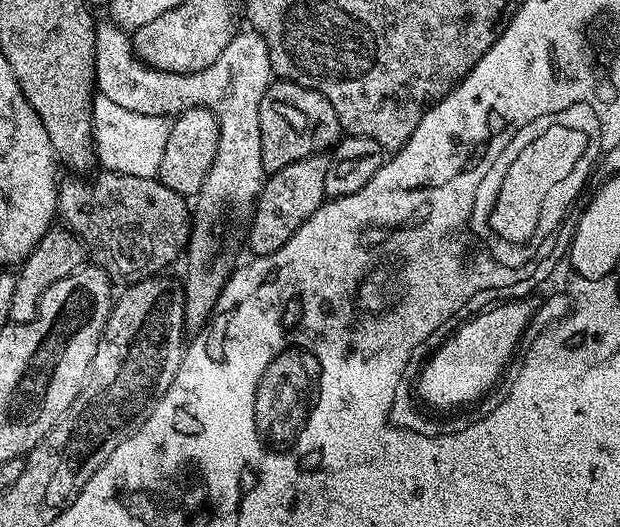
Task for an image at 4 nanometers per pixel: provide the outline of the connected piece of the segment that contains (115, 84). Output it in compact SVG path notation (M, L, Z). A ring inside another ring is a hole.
M99 24L96 28L94 60L94 84L101 96L112 99L112 103L125 107L127 111L171 119L189 109L210 109L220 127L216 159L208 171L208 179L204 179L202 192L196 198L196 224L191 228L190 244L186 247L184 257L184 329L187 334L193 335L200 332L214 316L218 296L232 272L232 265L218 254L218 237L210 228L221 219L226 208L249 206L262 189L264 170L260 155L260 99L264 99L264 91L272 84L268 45L259 33L238 31L228 47L220 51L220 59L204 67L204 71L173 73L146 65L135 53L130 33L119 25L105 24Z

